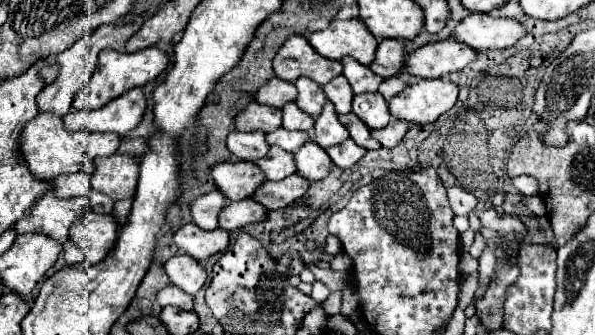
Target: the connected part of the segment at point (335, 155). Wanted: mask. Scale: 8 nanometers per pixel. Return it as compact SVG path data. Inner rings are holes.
M346 139L344 143L326 149L326 153L328 153L330 159L334 161L334 165L338 165L338 167L342 167L342 169L348 169L348 167L356 165L356 163L360 161L360 157L366 155L366 149L358 147L352 139Z

